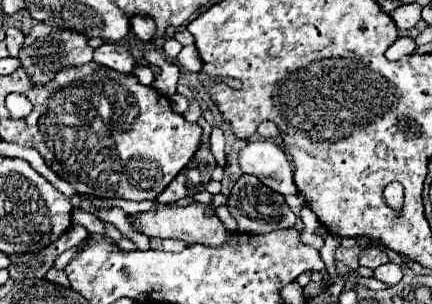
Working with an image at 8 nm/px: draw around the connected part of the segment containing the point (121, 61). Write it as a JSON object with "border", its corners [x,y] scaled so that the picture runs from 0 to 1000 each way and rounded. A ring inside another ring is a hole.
{"border":[[[243,141],[243,148],[225,155],[215,201],[234,207],[252,227],[266,227],[285,247],[308,247],[313,220],[317,220],[317,194],[299,174],[299,161],[285,148],[271,148],[271,141]]]}

